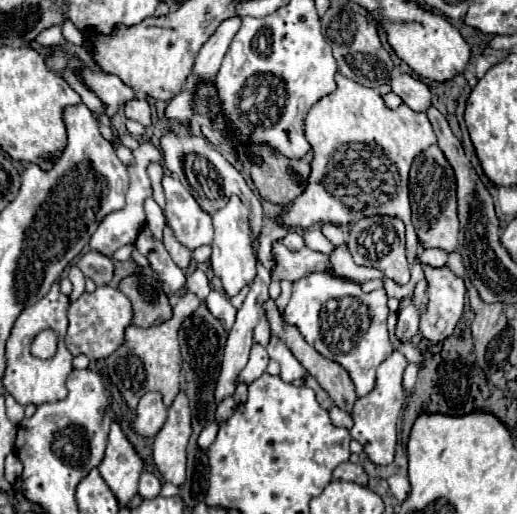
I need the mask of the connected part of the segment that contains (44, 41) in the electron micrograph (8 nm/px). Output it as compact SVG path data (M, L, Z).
M51 27L51 29L45 29L45 31L37 37L37 43L39 43L39 45L63 45L63 43L67 43L67 41L63 39L61 27Z

